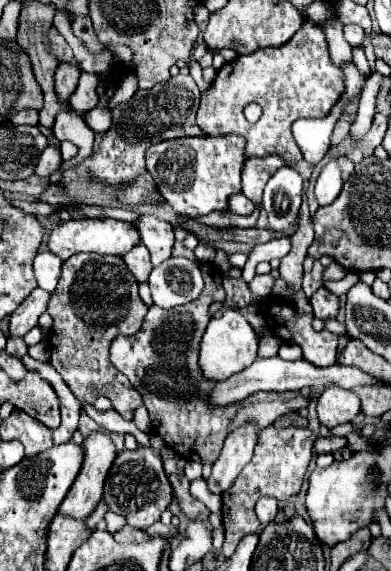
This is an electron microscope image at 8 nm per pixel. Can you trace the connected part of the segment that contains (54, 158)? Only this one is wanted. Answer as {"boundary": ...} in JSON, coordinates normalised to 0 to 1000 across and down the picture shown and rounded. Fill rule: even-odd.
{"boundary":[[[100,219],[100,226],[110,226],[110,233],[125,240],[125,257],[120,257],[120,261],[110,264],[110,271],[100,275],[95,292],[90,292],[90,306],[120,310],[120,306],[136,306],[141,299],[156,299],[156,292],[161,292],[161,278],[156,278],[151,261],[136,254],[136,247],[141,247],[136,229],[120,226],[120,222],[105,222],[105,219]]]}

